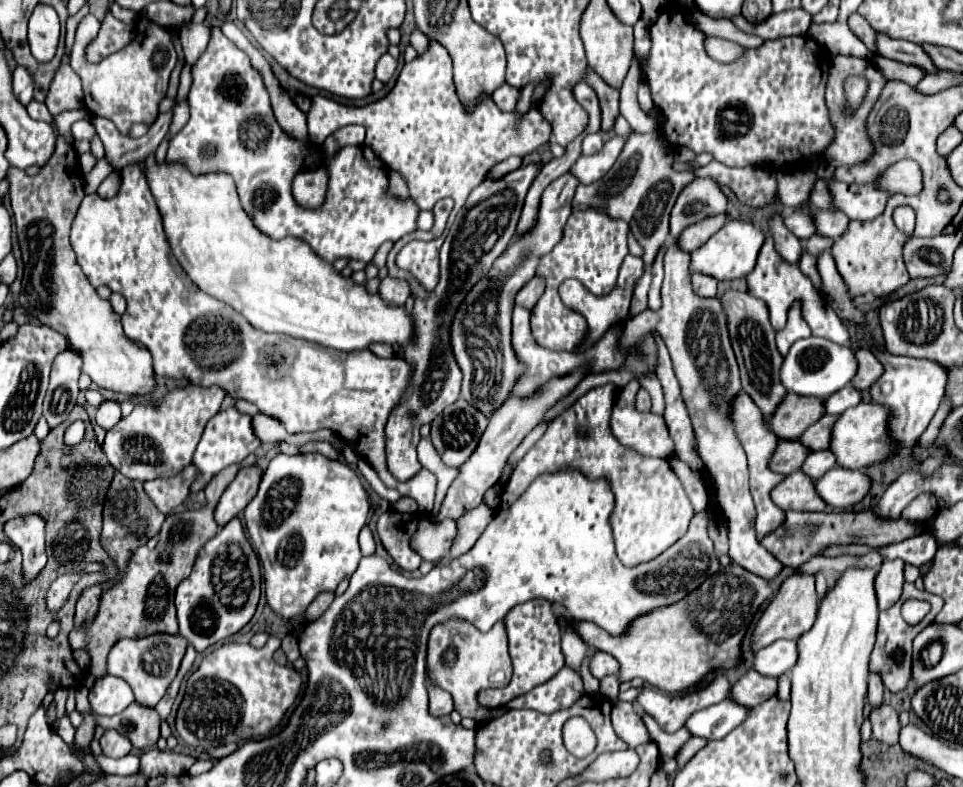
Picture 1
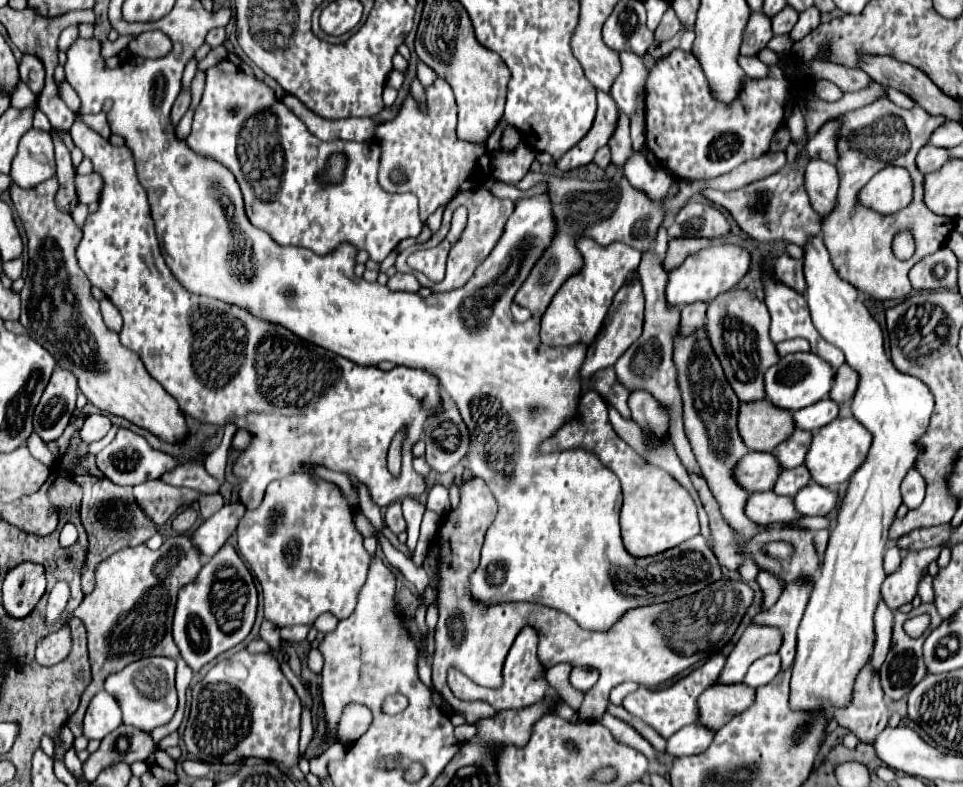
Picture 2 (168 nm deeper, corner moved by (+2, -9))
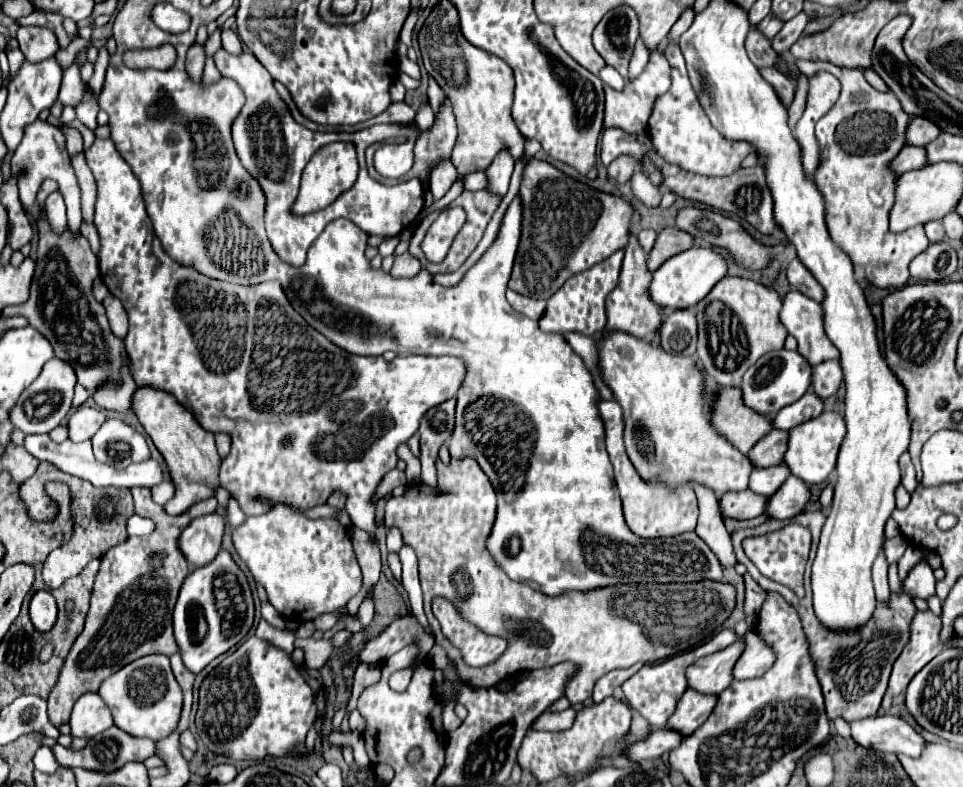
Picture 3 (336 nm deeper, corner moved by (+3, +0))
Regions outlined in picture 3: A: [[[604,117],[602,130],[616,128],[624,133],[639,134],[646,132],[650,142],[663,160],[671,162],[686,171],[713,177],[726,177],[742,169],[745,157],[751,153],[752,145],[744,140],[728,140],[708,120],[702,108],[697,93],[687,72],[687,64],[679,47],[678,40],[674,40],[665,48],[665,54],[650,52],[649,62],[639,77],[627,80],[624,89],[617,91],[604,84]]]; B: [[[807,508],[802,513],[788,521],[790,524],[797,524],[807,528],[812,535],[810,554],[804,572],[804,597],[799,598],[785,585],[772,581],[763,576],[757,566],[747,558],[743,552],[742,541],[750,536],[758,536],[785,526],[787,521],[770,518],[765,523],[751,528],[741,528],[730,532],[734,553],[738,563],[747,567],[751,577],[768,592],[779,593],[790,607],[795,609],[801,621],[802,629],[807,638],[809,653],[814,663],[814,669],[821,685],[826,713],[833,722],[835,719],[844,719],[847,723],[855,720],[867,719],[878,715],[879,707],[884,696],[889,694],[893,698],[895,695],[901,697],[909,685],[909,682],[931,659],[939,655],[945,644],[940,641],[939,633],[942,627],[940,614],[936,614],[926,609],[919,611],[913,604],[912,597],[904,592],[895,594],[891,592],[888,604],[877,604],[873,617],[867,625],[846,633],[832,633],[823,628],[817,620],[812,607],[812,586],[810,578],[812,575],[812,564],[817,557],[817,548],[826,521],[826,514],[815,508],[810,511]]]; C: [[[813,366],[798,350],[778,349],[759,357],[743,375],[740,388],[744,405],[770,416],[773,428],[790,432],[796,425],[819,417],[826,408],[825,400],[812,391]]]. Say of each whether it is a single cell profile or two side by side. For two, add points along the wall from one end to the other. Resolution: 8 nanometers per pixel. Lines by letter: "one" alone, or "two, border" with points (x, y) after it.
A: two, border (664, 54), (669, 65), (670, 86), (652, 104), (650, 115), (645, 125), (646, 131)
B: two, border (917, 609), (910, 618), (908, 640), (892, 663), (887, 681), (887, 693)
C: two, border (811, 390), (800, 399), (786, 405), (772, 418)

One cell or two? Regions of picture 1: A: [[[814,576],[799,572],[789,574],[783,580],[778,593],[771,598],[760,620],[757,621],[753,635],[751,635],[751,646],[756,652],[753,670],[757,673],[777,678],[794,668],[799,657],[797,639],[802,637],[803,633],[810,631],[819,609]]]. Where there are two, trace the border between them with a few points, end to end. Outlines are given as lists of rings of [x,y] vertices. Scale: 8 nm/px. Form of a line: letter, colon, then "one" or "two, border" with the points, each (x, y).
A: two, border (796, 640), (794, 638), (778, 638), (756, 652)

